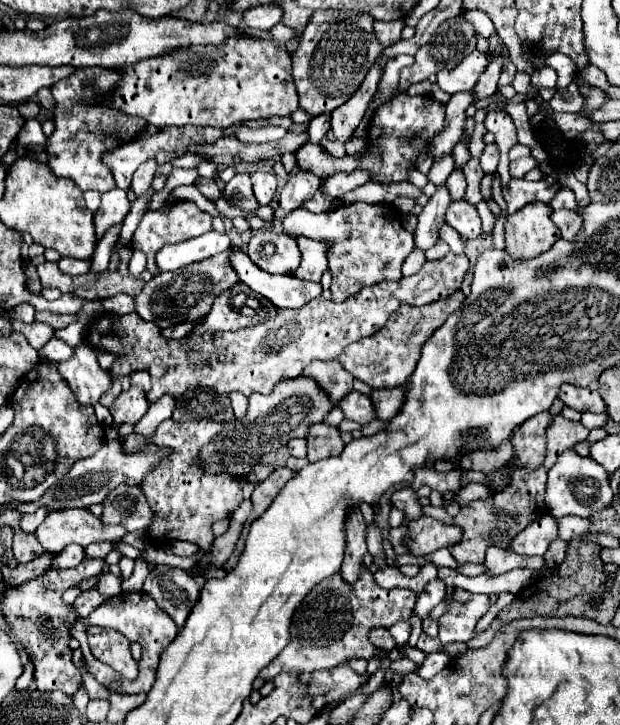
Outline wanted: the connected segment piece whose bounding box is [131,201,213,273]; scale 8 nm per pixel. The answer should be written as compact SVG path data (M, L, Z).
M169 201L163 209L159 211L147 211L133 235L133 241L131 241L131 247L133 249L139 249L147 255L147 269L151 273L157 273L157 267L155 267L155 253L167 245L167 243L181 243L185 239L191 239L191 237L199 237L207 231L213 229L213 217L203 213L193 201Z

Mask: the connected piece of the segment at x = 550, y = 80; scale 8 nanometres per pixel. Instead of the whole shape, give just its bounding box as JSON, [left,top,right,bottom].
[531,65,557,89]

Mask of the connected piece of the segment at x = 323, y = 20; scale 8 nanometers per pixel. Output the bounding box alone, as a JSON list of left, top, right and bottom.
[293,11,383,115]

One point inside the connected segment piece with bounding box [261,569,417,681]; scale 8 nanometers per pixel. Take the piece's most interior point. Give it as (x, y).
(324, 633)

